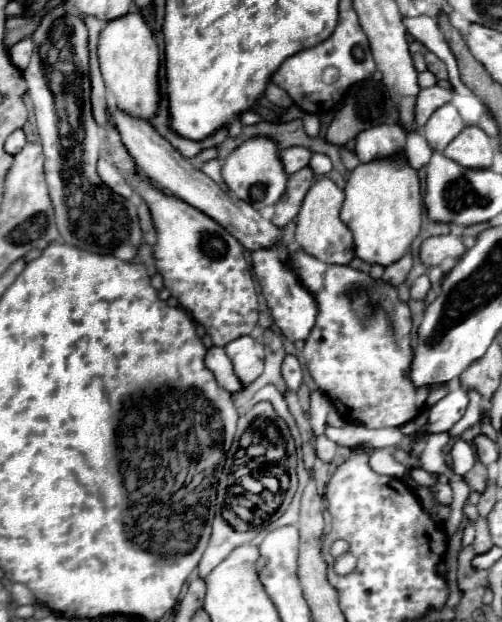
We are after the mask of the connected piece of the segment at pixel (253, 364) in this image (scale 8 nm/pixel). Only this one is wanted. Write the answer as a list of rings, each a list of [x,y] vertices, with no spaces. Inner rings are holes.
[[[245,335],[235,341],[231,341],[227,347],[227,357],[231,359],[235,367],[235,375],[241,379],[243,385],[253,383],[261,373],[263,373],[263,345],[255,341],[253,337]]]

